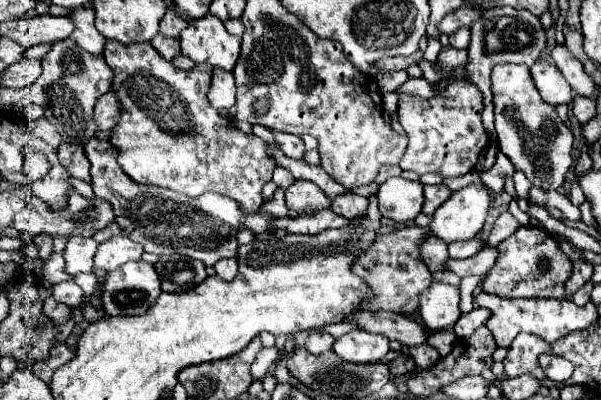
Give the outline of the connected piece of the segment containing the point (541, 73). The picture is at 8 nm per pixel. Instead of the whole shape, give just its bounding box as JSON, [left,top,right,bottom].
[532,62,572,106]

